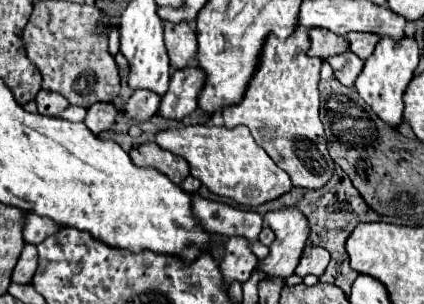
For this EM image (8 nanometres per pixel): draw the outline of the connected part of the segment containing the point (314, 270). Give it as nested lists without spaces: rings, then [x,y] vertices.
[[[307,245],[305,251],[303,251],[303,255],[301,255],[301,261],[299,261],[297,269],[295,269],[295,275],[305,277],[305,275],[311,273],[311,275],[321,277],[323,271],[327,269],[327,263],[329,263],[329,253],[325,249]]]

